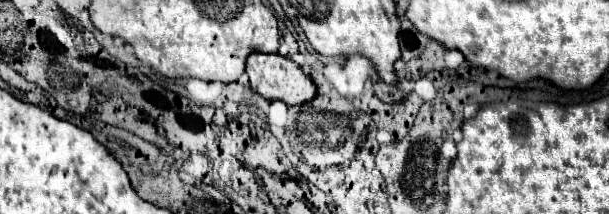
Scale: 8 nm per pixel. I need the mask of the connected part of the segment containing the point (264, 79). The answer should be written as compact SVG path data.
M253 52L247 58L245 72L251 88L267 100L303 104L315 98L313 80L293 60L279 54Z

